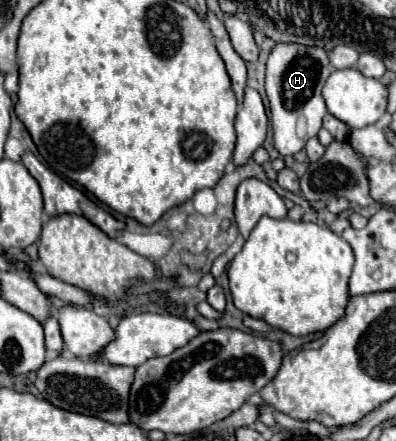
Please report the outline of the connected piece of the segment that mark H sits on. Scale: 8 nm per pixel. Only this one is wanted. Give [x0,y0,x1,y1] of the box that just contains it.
[266,42,332,156]

